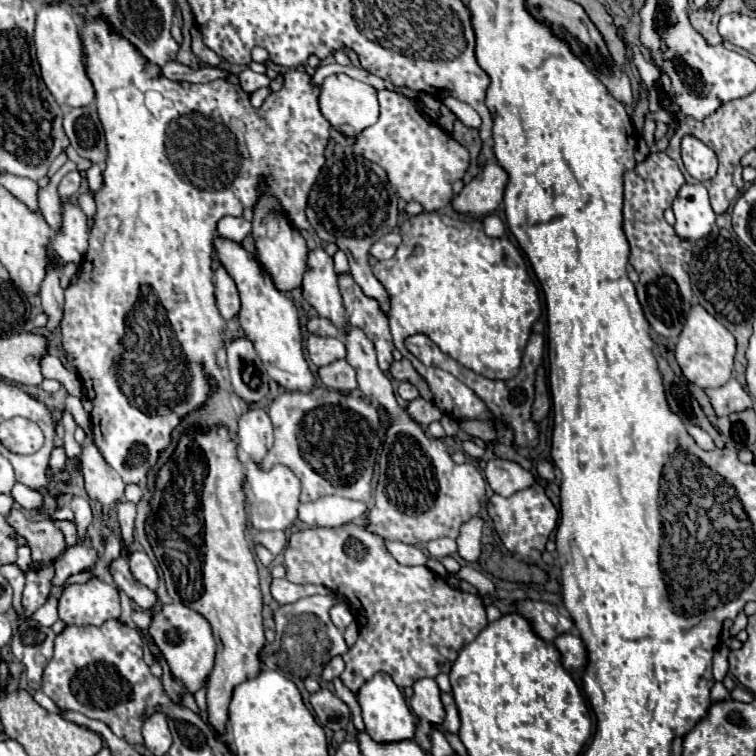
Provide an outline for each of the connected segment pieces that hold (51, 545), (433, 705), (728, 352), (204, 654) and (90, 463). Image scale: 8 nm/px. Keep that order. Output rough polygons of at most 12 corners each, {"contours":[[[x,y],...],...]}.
{"contours":[[[22,511],[8,521],[28,539],[34,565],[50,563],[66,547],[50,519],[30,521]],[[434,679],[414,683],[410,707],[418,717],[414,741],[430,749],[430,723],[444,721]],[[694,305],[676,343],[682,375],[702,389],[732,377],[736,339]],[[182,603],[154,609],[148,633],[186,691],[206,685],[216,643]],[[86,435],[82,473],[88,495],[104,505],[124,499],[126,483]]]}

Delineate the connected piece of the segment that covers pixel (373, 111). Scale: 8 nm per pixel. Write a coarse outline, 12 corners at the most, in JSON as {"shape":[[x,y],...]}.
{"shape":[[336,73],[324,79],[320,111],[356,139],[380,115],[378,91]]}

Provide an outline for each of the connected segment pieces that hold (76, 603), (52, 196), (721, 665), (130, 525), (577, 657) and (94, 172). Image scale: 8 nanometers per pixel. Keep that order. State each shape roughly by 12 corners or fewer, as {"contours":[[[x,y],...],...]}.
{"contours":[[[96,577],[58,599],[66,625],[120,617],[118,589]],[[66,163],[40,187],[38,205],[48,225],[60,225],[60,197],[56,187],[76,163]],[[720,645],[714,653],[714,677],[722,681],[728,673],[730,649]],[[122,501],[118,519],[122,541],[134,543],[136,505]],[[578,635],[554,639],[566,671],[586,665],[586,649]],[[94,163],[86,171],[90,191],[100,189],[102,169]]]}

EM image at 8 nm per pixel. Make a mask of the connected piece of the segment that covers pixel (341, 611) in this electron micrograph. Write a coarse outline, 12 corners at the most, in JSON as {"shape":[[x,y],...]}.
{"shape":[[346,603],[334,605],[332,623],[340,631],[354,621]]}

